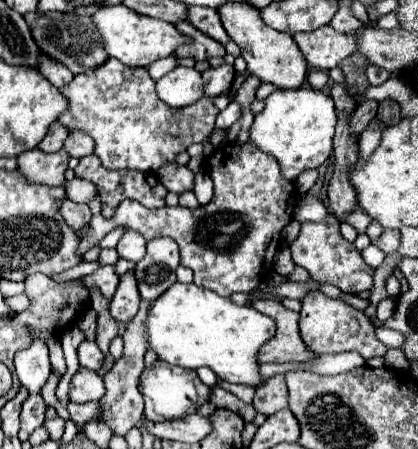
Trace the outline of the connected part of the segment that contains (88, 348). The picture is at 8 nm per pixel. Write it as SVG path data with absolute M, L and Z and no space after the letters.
M82 342L78 346L78 358L80 364L90 370L100 370L104 366L104 354L96 342Z

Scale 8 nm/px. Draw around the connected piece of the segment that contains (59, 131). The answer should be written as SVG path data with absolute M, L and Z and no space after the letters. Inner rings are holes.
M56 122L56 124L52 124L52 128L50 128L48 134L44 136L44 140L38 144L38 148L40 148L42 152L58 152L58 150L62 148L66 136L68 136L68 130L66 130L62 124Z

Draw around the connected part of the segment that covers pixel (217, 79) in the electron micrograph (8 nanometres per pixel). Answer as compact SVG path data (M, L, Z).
M230 64L208 68L206 72L202 72L204 94L210 96L210 98L226 94L228 88L230 88L230 84L232 84L232 80L234 80L234 76L236 76L236 70Z

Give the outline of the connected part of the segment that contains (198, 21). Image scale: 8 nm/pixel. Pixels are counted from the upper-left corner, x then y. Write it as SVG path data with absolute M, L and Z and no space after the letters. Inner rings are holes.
M188 6L188 22L198 28L200 32L208 34L210 38L218 40L220 44L228 42L228 34L222 28L220 16L214 8L206 8L206 6Z

